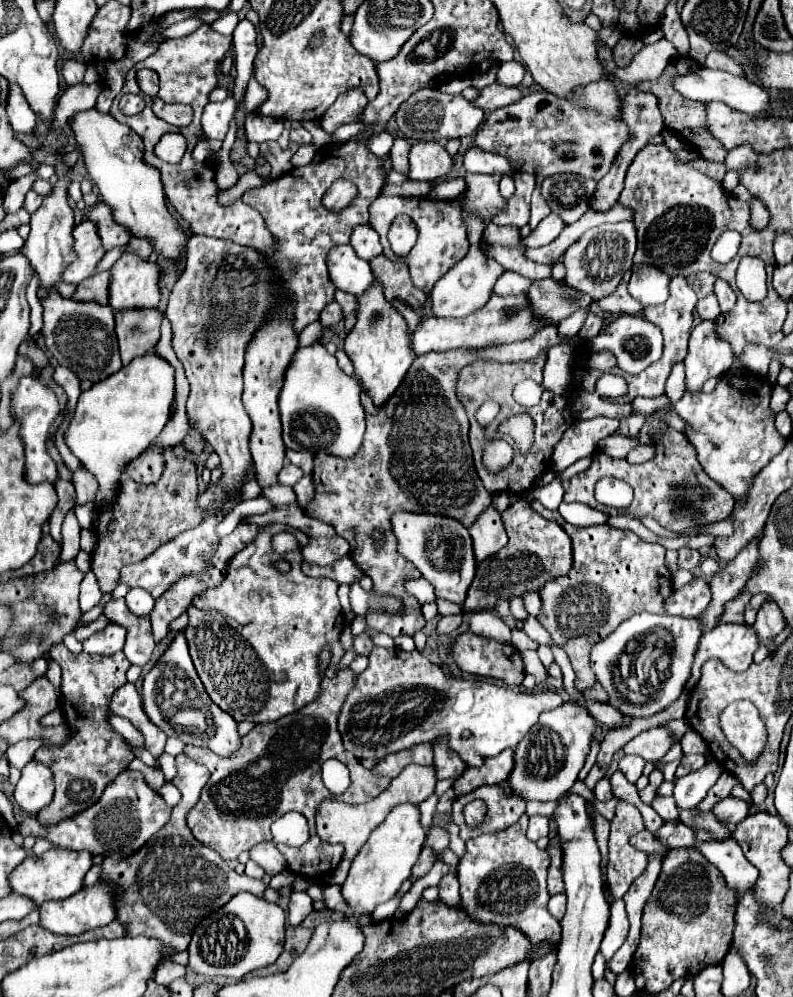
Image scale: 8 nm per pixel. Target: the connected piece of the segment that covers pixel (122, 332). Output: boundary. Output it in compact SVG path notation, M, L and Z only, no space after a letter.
M124 309L116 313L116 335L118 335L118 347L122 355L122 363L128 365L136 355L146 355L154 349L154 345L160 341L160 325L162 325L164 313L160 309Z

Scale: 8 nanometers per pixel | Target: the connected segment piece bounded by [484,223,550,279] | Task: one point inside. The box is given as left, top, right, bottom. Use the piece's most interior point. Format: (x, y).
(506, 247)

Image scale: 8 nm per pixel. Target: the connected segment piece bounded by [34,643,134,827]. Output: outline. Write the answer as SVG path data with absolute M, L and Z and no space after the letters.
M62 643L50 651L50 657L60 665L62 669L62 699L60 709L66 713L66 723L70 727L70 741L62 749L38 749L34 753L34 759L48 765L54 773L54 799L46 809L42 809L36 819L40 825L58 825L64 819L70 819L90 805L98 801L98 797L104 793L104 789L114 781L118 773L122 773L128 763L134 759L132 751L126 747L124 739L112 731L106 713L106 697L118 689L118 685L126 683L126 671L130 667L130 661L126 661L124 653L118 651L110 657L96 657L88 653L72 655Z

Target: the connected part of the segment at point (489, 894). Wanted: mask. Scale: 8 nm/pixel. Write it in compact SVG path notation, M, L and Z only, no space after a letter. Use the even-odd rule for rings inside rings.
M524 813L514 825L510 825L504 831L492 833L492 835L480 835L476 839L470 839L466 843L466 855L460 859L458 865L458 877L460 877L460 897L462 897L462 909L482 923L496 923L496 925L514 925L518 929L524 929L530 941L542 943L558 943L561 939L560 922L554 919L546 905L548 905L548 891L546 891L546 875L550 857L544 849L538 849L528 837L526 837L526 825L528 815Z

